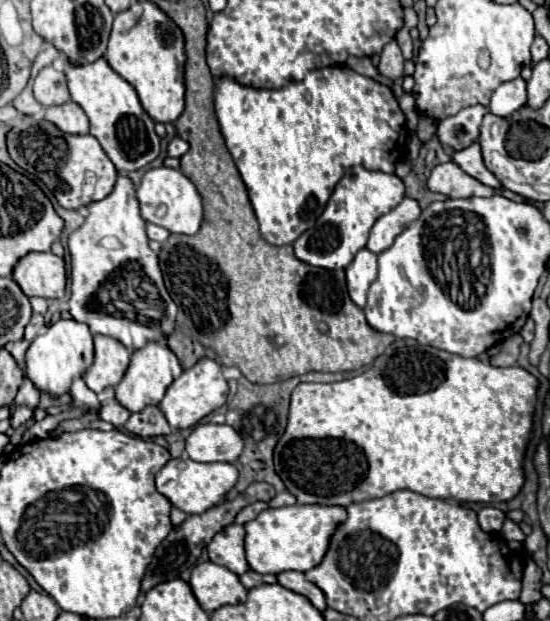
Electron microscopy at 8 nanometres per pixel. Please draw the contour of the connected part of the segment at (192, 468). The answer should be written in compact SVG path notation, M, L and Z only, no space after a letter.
M178 458L170 460L156 474L156 488L162 496L166 496L176 508L184 510L186 514L202 514L208 508L216 506L226 496L226 492L232 490L236 480L238 480L238 470L232 464L222 464L222 462L202 464L190 458Z

